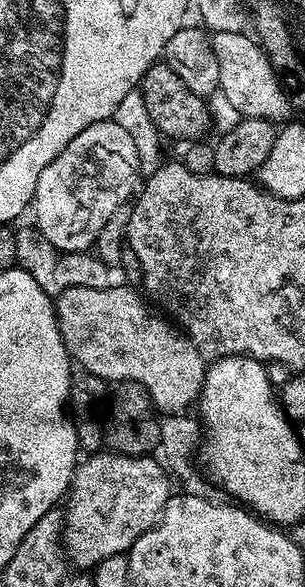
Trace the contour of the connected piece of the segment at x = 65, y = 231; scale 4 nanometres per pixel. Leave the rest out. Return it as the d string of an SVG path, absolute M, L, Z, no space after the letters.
M113 119L93 123L88 125L88 129L84 129L84 133L76 133L76 137L68 141L64 153L60 153L60 157L56 157L56 161L52 161L52 165L48 165L44 173L40 173L32 204L33 226L57 251L89 252L100 237L104 225L108 224L112 213L129 204L139 187L140 168L132 137L128 137L127 131L120 129L120 125L116 125Z

